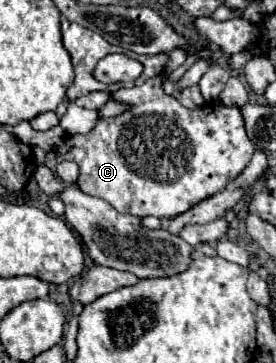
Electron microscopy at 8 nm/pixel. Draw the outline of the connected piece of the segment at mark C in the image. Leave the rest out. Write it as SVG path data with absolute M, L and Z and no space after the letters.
M160 76L150 78L142 86L120 88L112 96L132 108L114 118L100 118L96 128L88 134L66 136L64 144L56 148L56 156L58 162L72 160L78 164L82 172L82 184L78 184L78 188L82 192L110 202L122 214L138 218L174 218L196 206L196 202L224 190L224 186L228 186L228 182L246 168L254 154L254 144L246 136L244 120L236 106L208 102L202 110L188 110L176 98L166 96Z

